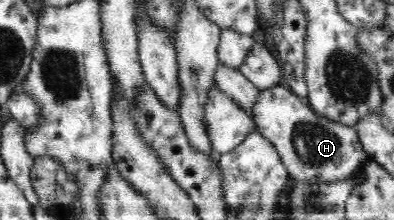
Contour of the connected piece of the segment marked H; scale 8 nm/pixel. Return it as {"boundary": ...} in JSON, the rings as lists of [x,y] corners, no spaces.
{"boundary":[[[283,81],[271,88],[260,89],[257,98],[250,108],[250,116],[254,119],[254,124],[256,125],[256,130],[260,131],[268,140],[274,143],[274,146],[278,149],[280,153],[282,162],[287,166],[290,174],[290,181],[295,180],[316,180],[316,178],[322,178],[323,180],[334,180],[334,178],[346,178],[354,171],[354,168],[360,166],[365,159],[367,159],[367,152],[364,150],[363,144],[361,143],[358,129],[353,129],[350,127],[342,126],[338,123],[332,122],[324,117],[319,117],[315,112],[309,107],[307,103],[302,101],[298,96],[295,96],[290,90],[288,90]]]}

